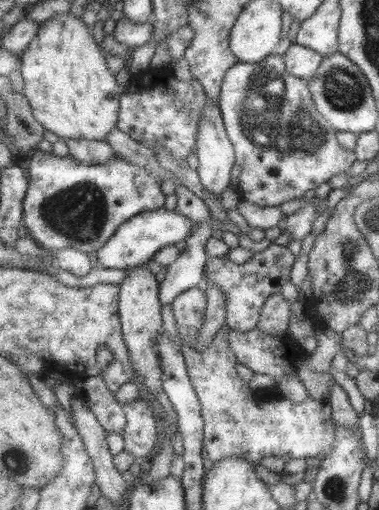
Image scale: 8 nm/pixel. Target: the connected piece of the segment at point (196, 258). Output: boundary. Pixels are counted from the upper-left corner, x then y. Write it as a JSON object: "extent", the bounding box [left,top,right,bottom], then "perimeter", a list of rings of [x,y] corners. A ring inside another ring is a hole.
{"extent":[160,221,214,305],"perimeter":[[[209,221],[197,222],[193,234],[187,237],[187,247],[167,267],[164,280],[160,283],[160,300],[165,305],[172,305],[181,293],[198,287],[204,281],[206,267],[211,258],[206,245],[212,239],[214,230]]]}

